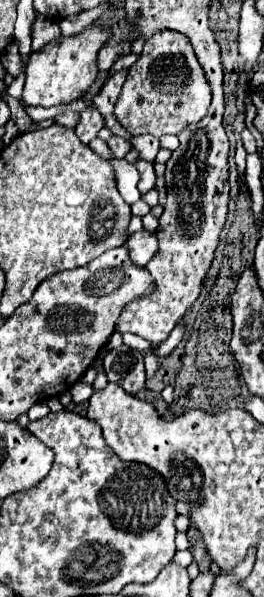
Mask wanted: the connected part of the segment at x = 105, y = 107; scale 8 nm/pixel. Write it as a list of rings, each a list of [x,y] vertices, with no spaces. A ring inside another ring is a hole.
[[[121,71],[109,78],[92,101],[104,117],[105,126],[112,132],[112,134],[130,140],[132,138],[131,134],[121,126],[113,113],[114,105],[120,95],[126,76],[127,72]]]

